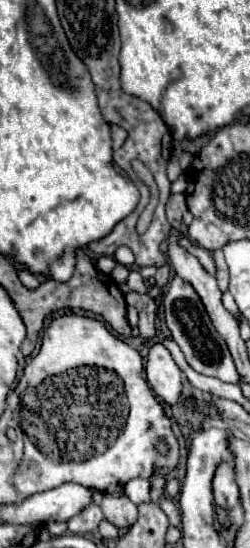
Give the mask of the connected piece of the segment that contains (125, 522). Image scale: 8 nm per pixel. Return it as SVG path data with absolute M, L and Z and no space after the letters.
M107 494L99 506L105 514L105 520L117 528L129 528L137 522L137 506L127 496Z

